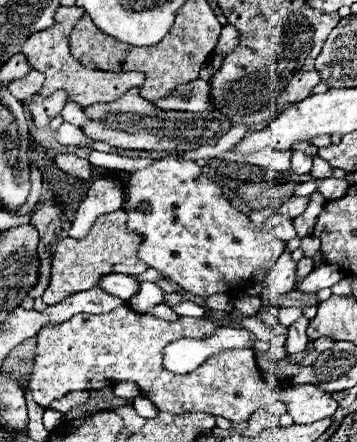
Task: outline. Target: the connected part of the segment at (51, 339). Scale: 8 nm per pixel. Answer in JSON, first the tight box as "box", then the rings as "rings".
{"box":[30,306,266,424],"rings":[[[128,306],[98,316],[76,314],[62,324],[38,332],[30,392],[40,406],[48,408],[50,402],[74,390],[100,390],[122,380],[132,380],[160,412],[206,412],[224,416],[232,424],[246,422],[256,410],[266,408],[266,382],[260,374],[254,350],[220,352],[184,376],[172,374],[162,366],[162,350],[166,344],[180,338],[204,338],[204,332],[212,332],[214,328],[216,324],[208,318],[166,322],[150,314],[136,314]]]}

